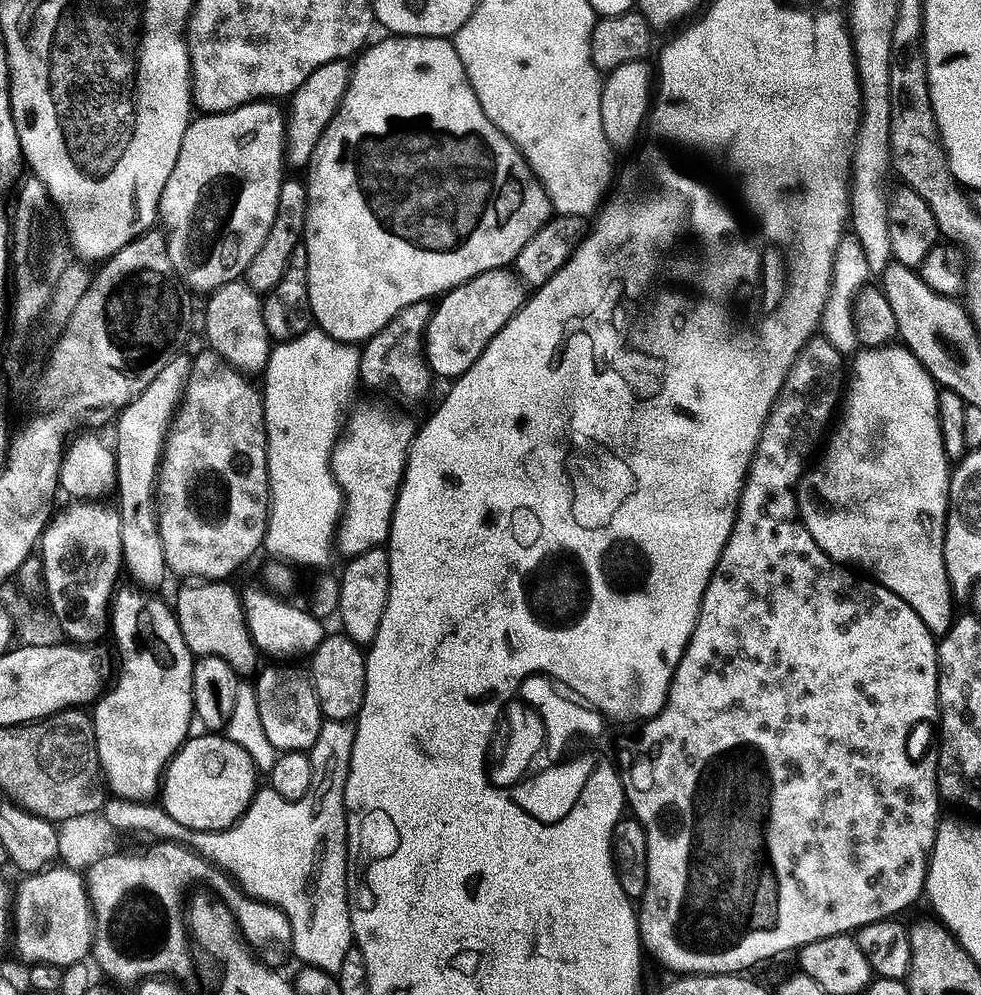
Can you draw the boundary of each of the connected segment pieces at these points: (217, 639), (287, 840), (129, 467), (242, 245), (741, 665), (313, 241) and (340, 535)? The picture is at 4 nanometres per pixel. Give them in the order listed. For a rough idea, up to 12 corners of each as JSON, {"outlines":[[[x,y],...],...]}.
{"outlines":[[[188,582],[174,599],[192,655],[241,678],[262,656],[241,593]],[[325,720],[298,802],[271,786],[189,848],[290,918],[301,965],[354,947],[346,786]],[[193,357],[119,413],[122,559],[144,590],[169,579],[156,490]],[[276,102],[193,119],[162,190],[193,293],[247,277],[286,179]],[[772,407],[626,772],[642,947],[735,977],[899,917],[940,650],[798,493]],[[448,38],[373,43],[306,180],[315,327],[515,265],[542,189]],[[384,404],[332,451],[344,558],[389,543],[418,424]]]}

